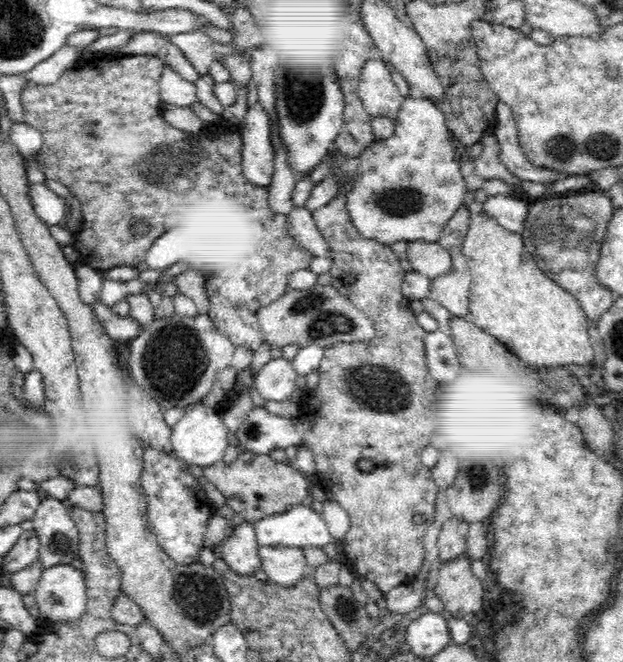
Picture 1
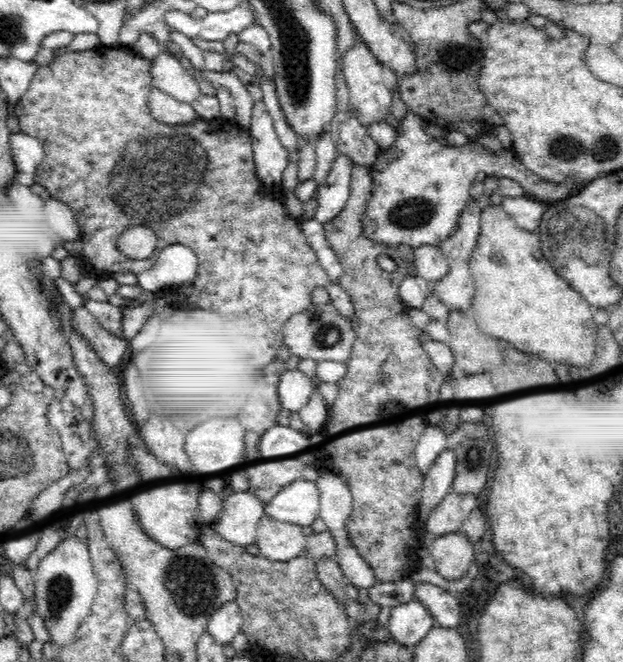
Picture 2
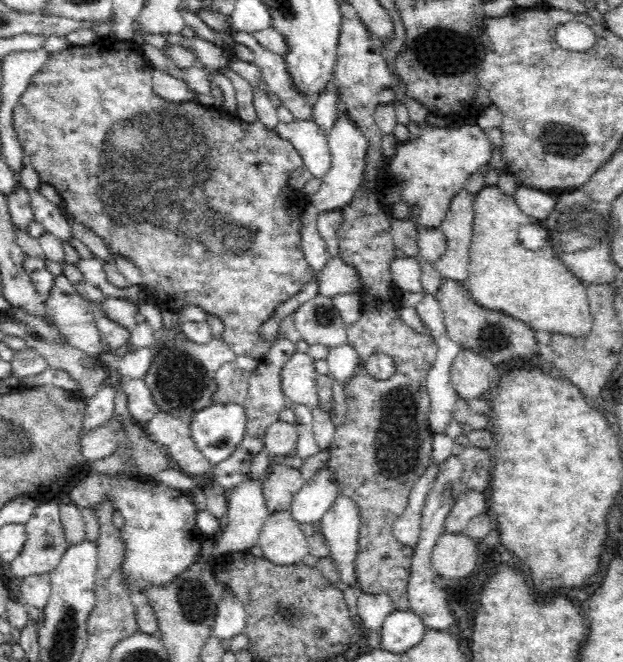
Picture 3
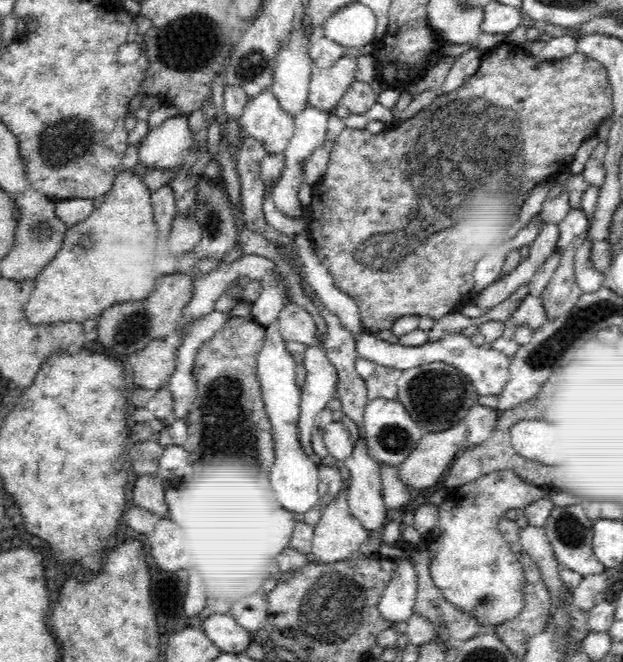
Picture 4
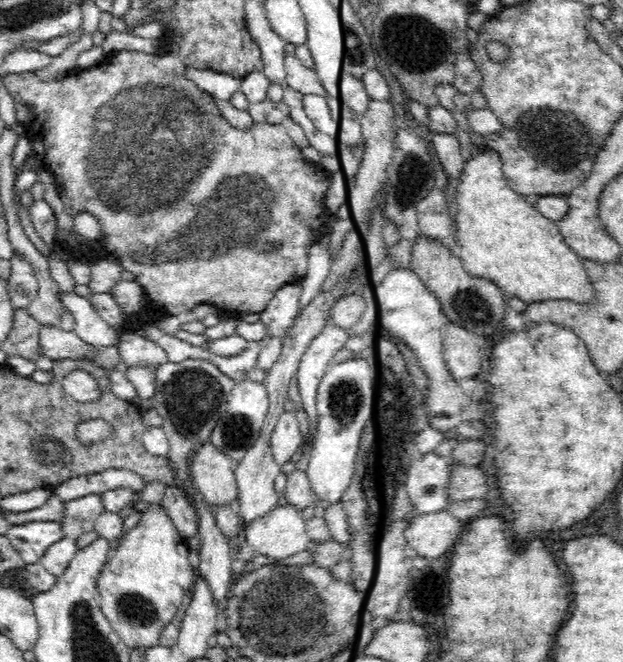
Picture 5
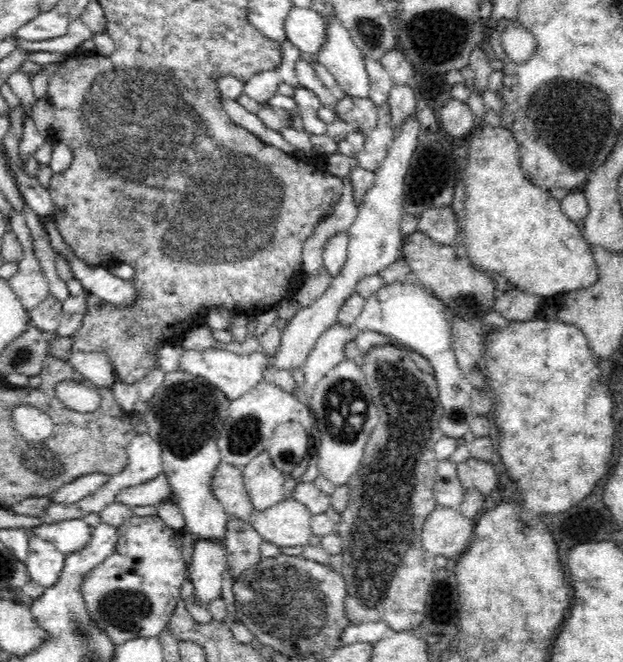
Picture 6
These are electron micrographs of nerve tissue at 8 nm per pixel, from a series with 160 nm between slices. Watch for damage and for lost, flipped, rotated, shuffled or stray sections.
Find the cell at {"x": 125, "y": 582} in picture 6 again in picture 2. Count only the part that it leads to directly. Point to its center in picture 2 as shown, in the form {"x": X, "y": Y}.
{"x": 164, "y": 497}

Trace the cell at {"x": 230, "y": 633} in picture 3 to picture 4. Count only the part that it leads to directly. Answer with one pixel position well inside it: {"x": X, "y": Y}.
{"x": 396, "y": 605}

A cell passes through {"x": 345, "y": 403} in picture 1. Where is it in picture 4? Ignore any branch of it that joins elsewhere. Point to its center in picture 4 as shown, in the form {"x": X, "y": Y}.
{"x": 231, "y": 438}

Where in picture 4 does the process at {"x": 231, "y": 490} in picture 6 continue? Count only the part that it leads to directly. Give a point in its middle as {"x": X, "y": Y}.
{"x": 420, "y": 471}

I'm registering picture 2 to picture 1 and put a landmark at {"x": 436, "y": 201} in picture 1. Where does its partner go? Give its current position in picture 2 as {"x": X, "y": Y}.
{"x": 437, "y": 210}

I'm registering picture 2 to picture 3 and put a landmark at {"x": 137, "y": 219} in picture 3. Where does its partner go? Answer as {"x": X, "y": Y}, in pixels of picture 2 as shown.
{"x": 138, "y": 224}

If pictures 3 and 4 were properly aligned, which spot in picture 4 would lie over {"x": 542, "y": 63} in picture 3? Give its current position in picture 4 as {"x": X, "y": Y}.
{"x": 86, "y": 66}

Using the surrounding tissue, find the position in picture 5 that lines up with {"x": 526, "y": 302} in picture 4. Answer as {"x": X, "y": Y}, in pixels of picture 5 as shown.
{"x": 92, "y": 309}

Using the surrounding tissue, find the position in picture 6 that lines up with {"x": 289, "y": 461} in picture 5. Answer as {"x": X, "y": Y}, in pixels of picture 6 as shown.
{"x": 294, "y": 466}

